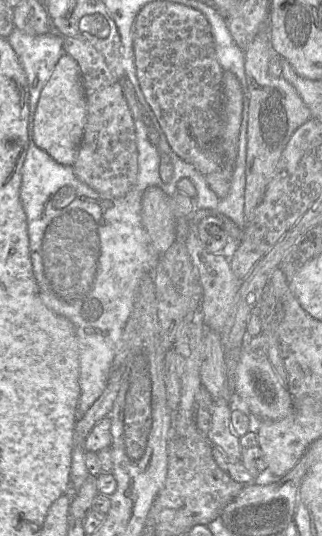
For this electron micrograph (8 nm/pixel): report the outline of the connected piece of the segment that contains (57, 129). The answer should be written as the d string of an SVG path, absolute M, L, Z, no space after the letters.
M68 54L61 56L41 91L32 122L32 138L56 162L73 166L78 156L87 116L85 90L77 62Z

